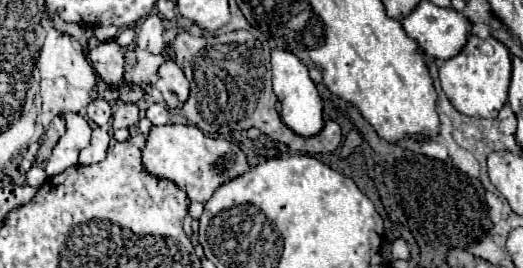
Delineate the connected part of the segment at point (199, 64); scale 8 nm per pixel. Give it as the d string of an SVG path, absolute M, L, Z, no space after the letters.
M234 30L228 34L204 34L192 36L180 32L172 42L176 52L176 64L190 80L190 96L182 108L184 116L210 136L230 136L232 132L258 128L270 138L300 150L304 154L334 152L342 140L340 126L334 120L326 120L320 134L310 138L294 134L276 112L276 94L272 90L270 74L270 46L260 42L248 30Z

